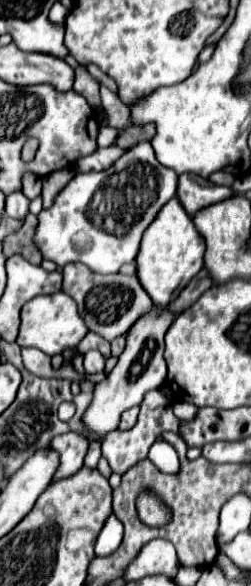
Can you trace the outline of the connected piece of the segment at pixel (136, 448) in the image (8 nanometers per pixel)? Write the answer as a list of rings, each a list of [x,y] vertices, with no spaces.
[[[156,388],[152,392],[146,394],[144,402],[140,404],[140,414],[138,414],[138,422],[134,424],[134,428],[130,430],[112,430],[106,434],[104,442],[102,442],[102,454],[108,458],[112,472],[120,472],[124,474],[124,470],[128,470],[128,466],[136,464],[138,460],[144,460],[148,454],[148,448],[158,440],[158,436],[166,430],[178,434],[180,430],[180,420],[174,416],[172,412],[172,398],[164,394],[162,388]]]

